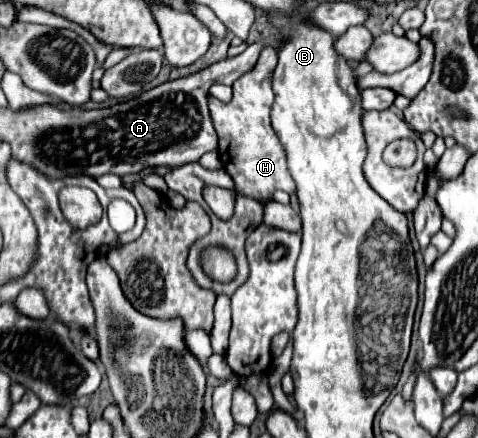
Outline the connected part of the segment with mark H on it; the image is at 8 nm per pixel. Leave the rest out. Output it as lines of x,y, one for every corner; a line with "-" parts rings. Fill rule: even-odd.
264,46
256,66
234,82
234,86
232,86
234,96
228,104
222,104
220,100
216,100
212,96
208,98
212,122
218,132
220,144
230,144
224,150
220,150
220,146
218,146
218,154
220,154
220,160
222,160
226,172
232,174
234,188
226,190
226,188
206,186
202,190
202,196
204,196
206,204
210,206
210,210
222,220
232,216
236,194
246,194
260,202
266,202
268,198
272,198
272,194
276,190
284,190
290,196
296,194
296,184
286,168
284,148
282,148
276,132
270,126
270,108
274,102
270,84
272,84
272,74
274,74
276,62
278,62
276,50
272,46

